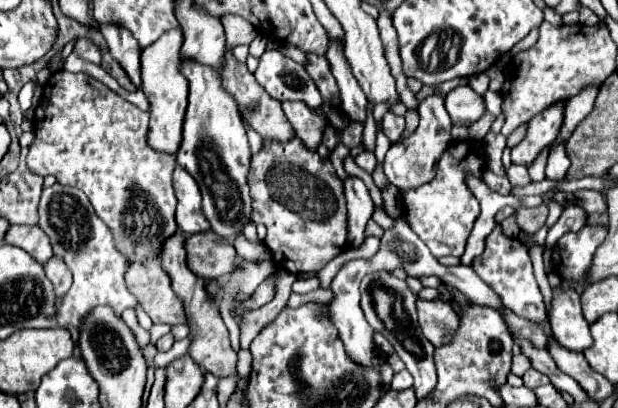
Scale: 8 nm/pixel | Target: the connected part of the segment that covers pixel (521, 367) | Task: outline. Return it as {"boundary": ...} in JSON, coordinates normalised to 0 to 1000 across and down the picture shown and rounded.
{"boundary":[[[843,865],[843,870],[833,870],[833,875],[830,875],[830,904],[827,904],[827,914],[833,914],[837,924],[843,924],[856,900],[859,900],[859,895],[856,895],[856,880]]]}

